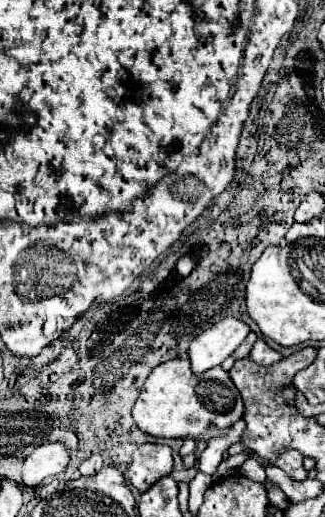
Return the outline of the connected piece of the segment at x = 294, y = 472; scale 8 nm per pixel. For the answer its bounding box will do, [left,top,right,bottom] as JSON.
[275,449,307,481]

